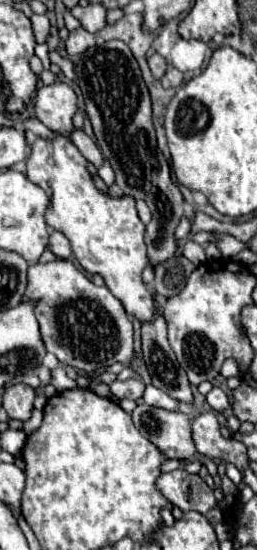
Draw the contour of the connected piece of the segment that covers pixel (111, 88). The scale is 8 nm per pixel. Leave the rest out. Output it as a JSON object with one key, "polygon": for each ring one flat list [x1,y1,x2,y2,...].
{"polygon":[[111,40,105,42,105,48,93,46,85,50,75,62,75,74,83,92,87,116,93,124,97,146,103,158,111,164,117,176,117,186,123,194,135,200,145,200,153,214,153,222,147,224,145,242,149,262,157,266,169,260,177,250,173,232,183,216,183,196,171,182,169,164,157,148,155,128,151,122,151,98,141,78,139,64,125,42]]}

